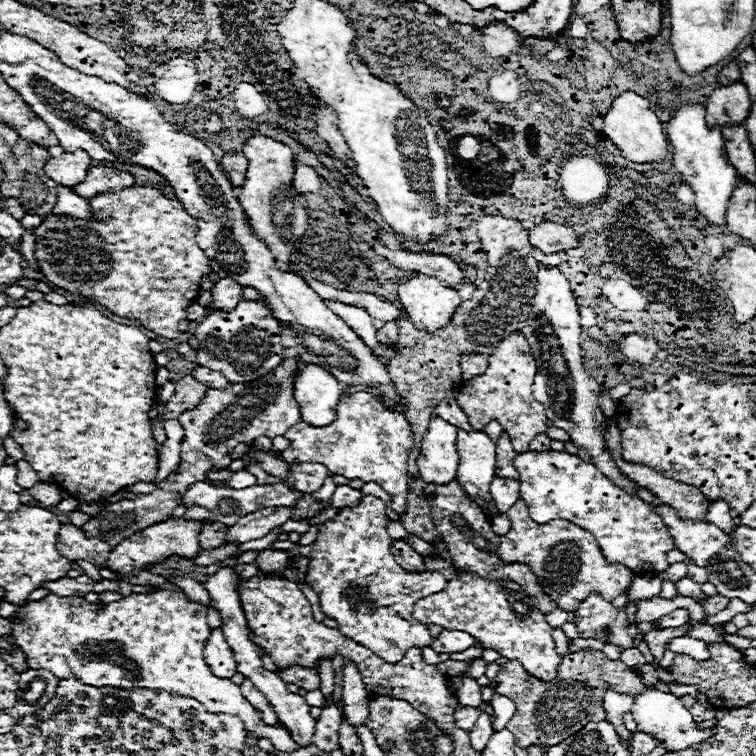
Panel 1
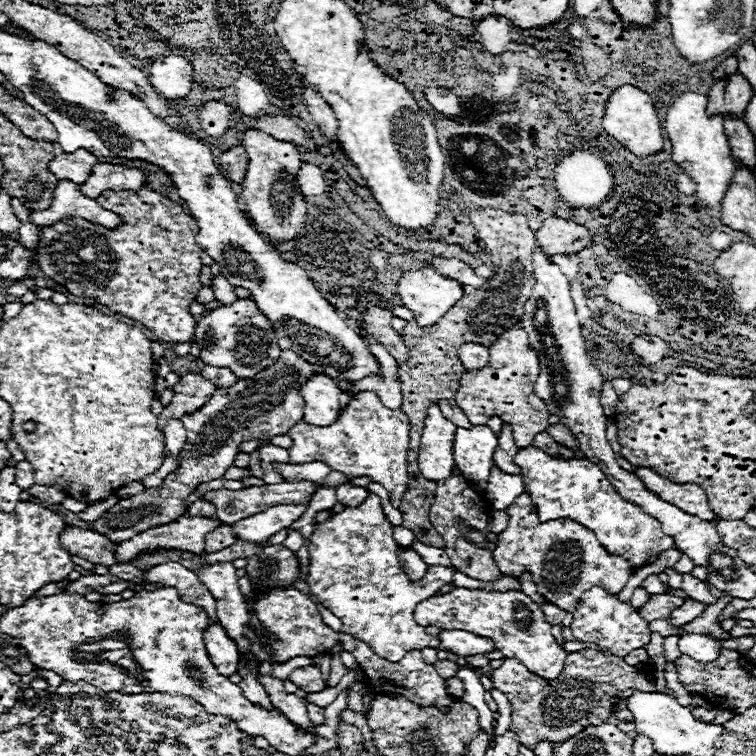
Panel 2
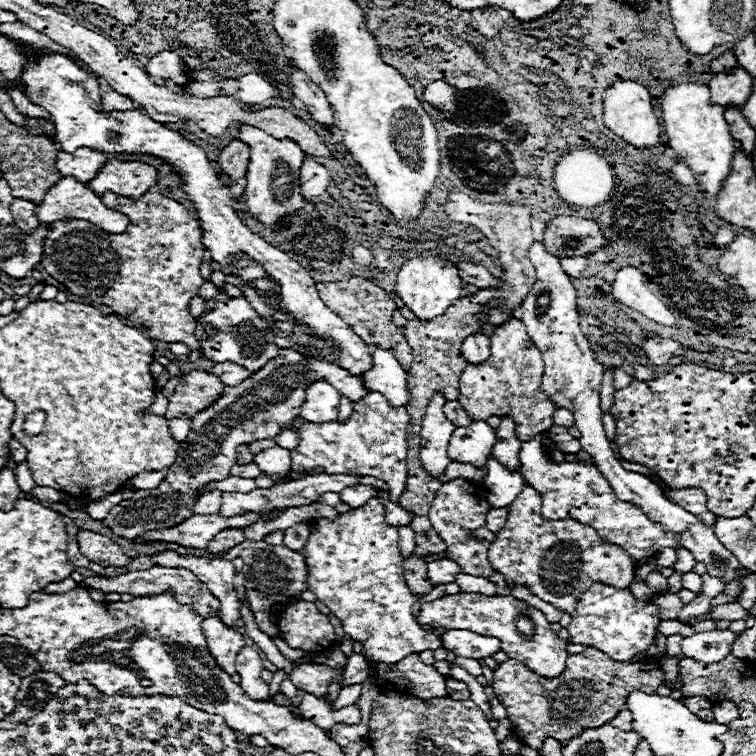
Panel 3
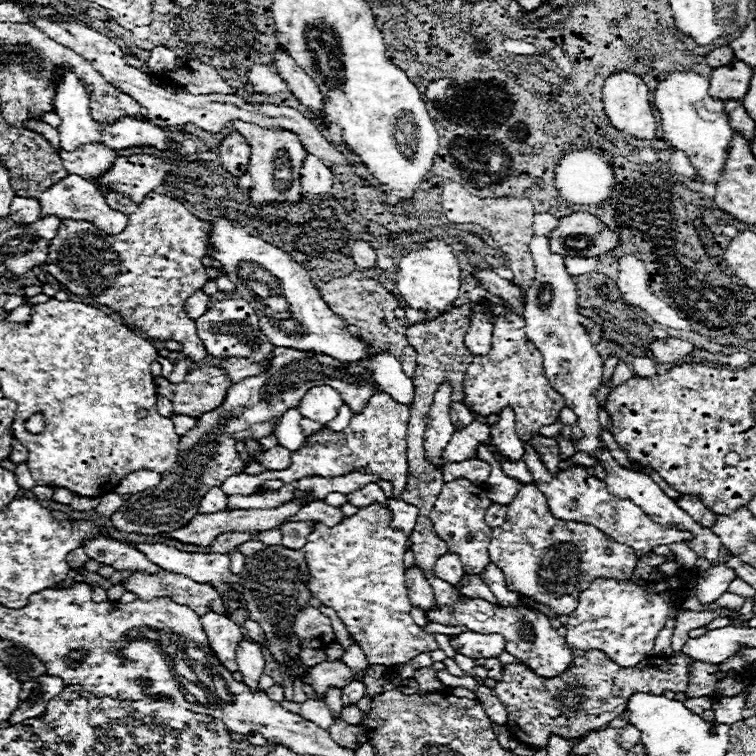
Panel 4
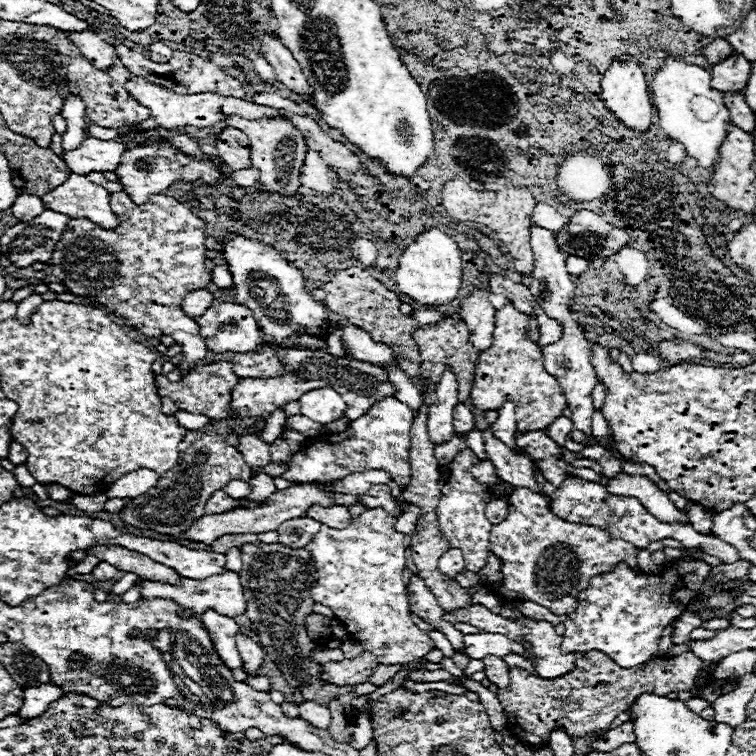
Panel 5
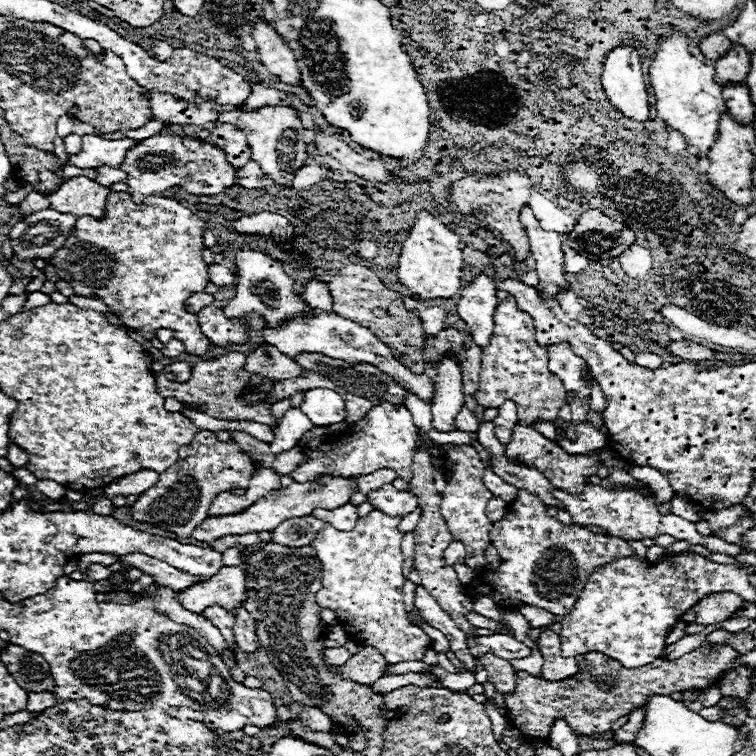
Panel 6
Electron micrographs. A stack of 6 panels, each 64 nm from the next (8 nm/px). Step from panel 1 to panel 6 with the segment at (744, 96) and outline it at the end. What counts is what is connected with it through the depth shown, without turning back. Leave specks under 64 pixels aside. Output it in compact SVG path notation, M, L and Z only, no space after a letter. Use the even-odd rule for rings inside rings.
M732 44L730 52L716 60L716 82L730 84L730 82L744 82L750 68L750 54L742 44Z

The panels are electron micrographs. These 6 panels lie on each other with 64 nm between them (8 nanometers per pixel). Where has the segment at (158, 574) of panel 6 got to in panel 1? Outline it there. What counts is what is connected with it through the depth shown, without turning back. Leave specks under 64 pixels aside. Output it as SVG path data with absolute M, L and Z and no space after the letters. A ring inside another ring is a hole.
M62 524L56 538L56 548L72 562L86 560L96 566L104 566L108 562L108 552L112 552L112 546L108 542L90 538L82 528L76 528L72 524Z

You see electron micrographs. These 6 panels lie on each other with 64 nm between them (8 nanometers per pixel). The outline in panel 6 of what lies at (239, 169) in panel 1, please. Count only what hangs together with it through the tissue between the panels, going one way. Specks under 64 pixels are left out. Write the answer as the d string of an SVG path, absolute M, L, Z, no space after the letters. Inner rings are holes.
M218 124L210 134L210 142L226 152L226 160L232 166L242 168L244 164L250 162L250 148L248 148L246 136L236 126Z

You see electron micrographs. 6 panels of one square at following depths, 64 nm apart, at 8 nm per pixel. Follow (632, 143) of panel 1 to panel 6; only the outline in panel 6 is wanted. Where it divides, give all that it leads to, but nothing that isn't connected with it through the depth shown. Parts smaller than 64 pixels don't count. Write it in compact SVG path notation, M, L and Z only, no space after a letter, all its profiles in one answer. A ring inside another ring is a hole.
M616 46L604 60L602 86L610 102L634 120L648 120L648 92L642 78L642 62L632 46Z

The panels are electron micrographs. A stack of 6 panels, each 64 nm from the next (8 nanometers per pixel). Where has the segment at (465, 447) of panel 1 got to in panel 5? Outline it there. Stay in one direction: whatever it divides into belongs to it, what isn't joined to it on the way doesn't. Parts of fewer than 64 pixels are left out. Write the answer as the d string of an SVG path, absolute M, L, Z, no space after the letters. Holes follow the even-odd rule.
M454 436L454 438L448 440L446 444L436 446L436 448L434 448L434 456L436 456L436 460L438 460L440 466L448 466L448 462L452 462L452 458L454 458L460 450L464 450L464 448L466 448L466 442L464 442L462 438Z

